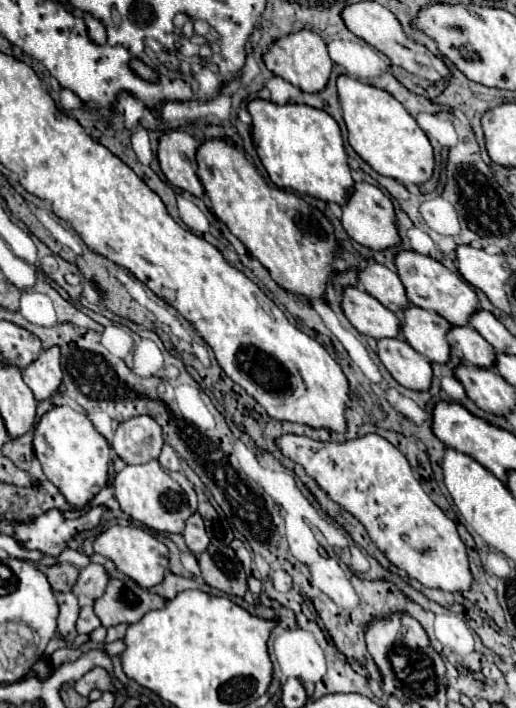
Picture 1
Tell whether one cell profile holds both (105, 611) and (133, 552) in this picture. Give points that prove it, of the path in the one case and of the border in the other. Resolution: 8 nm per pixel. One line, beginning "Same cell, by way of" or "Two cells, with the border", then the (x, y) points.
Two cells, with the border (120, 576), (130, 578), (132, 579), (132, 581), (138, 583), (140, 587), (143, 587), (144, 589), (149, 589)

